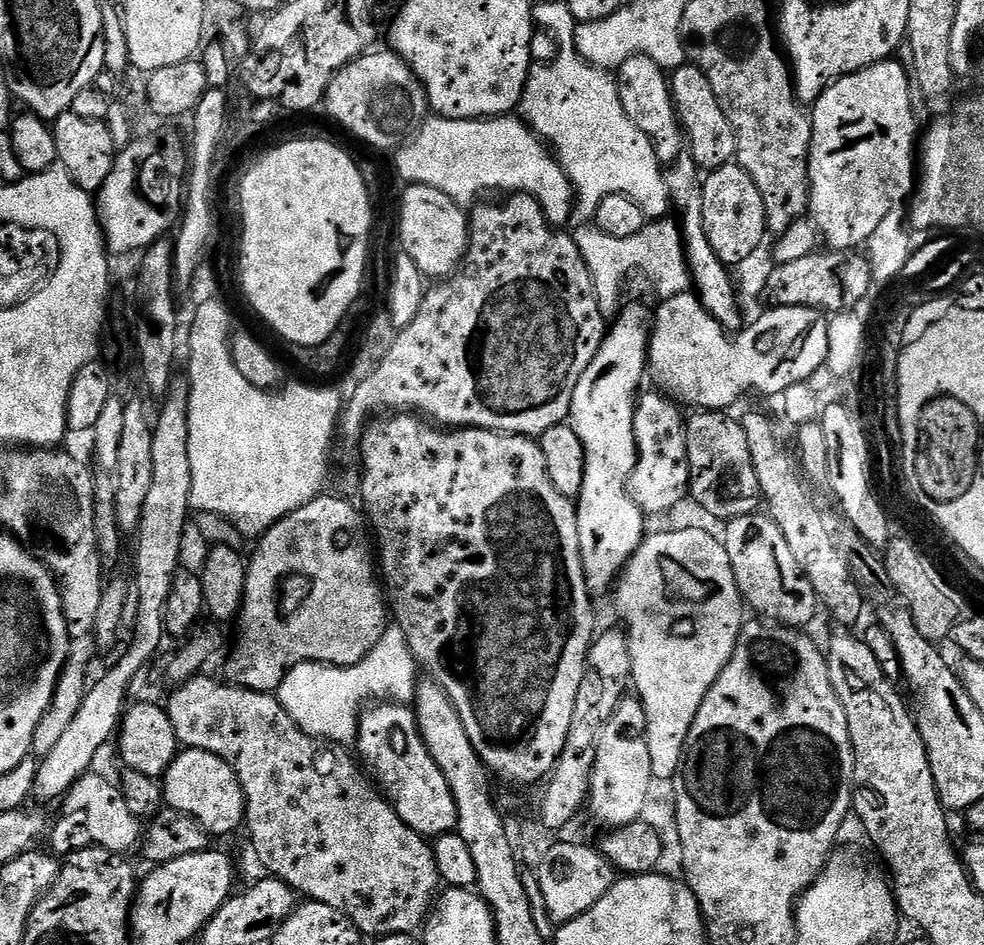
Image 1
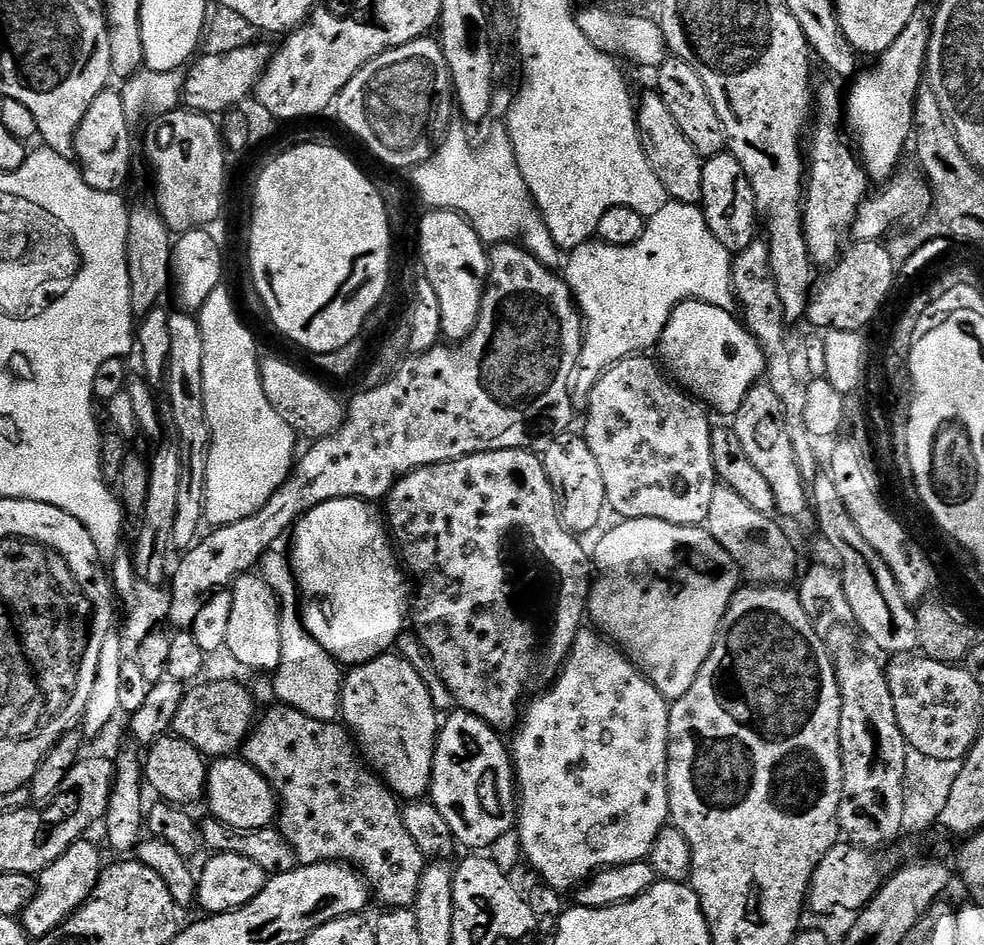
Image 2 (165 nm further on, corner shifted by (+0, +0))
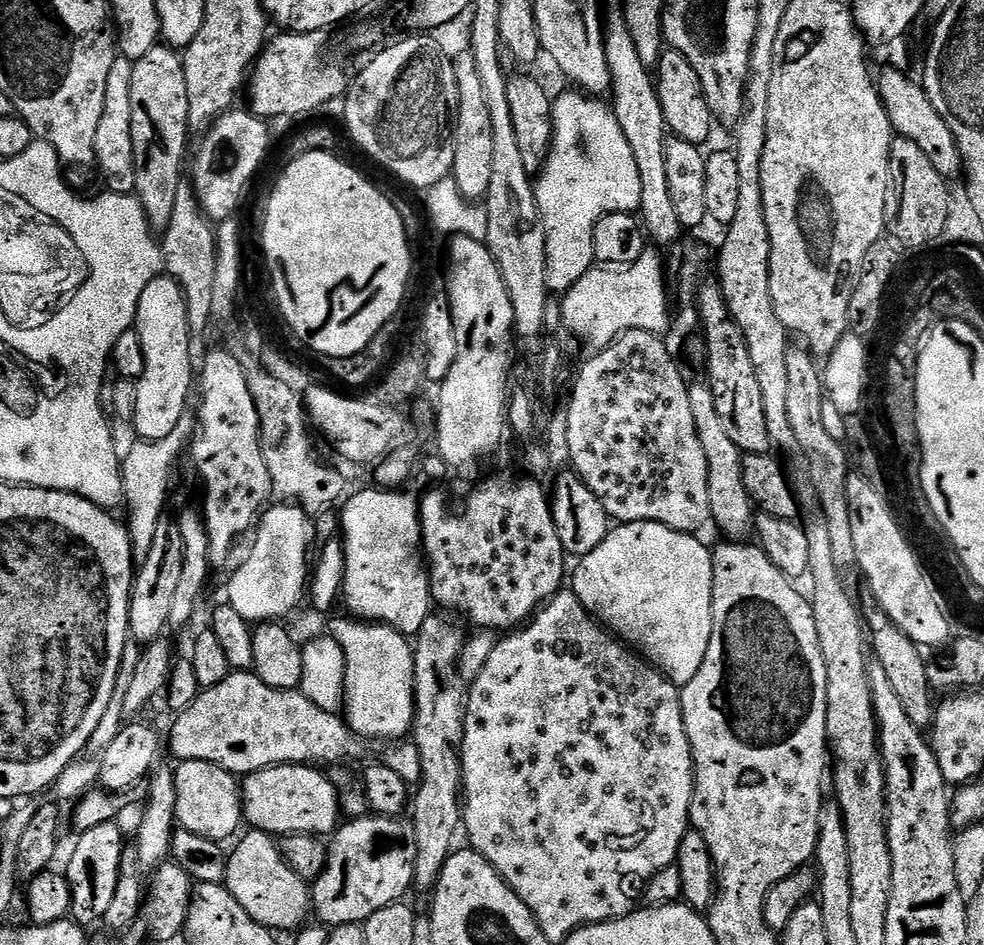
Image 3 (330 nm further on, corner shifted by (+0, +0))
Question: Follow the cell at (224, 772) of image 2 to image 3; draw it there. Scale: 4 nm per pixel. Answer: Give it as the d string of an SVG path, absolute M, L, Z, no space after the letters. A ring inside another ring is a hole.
M278 764L275 767L262 769L245 775L242 780L242 816L248 820L257 832L266 832L273 837L289 836L295 832L314 832L317 836L327 837L335 833L338 821L342 816L340 797L327 775L324 776L312 766L304 764Z

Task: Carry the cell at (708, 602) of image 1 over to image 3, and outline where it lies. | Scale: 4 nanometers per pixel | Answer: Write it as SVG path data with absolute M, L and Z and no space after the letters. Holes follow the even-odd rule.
M654 522L620 524L613 527L608 537L594 546L590 554L579 557L577 564L580 565L570 576L571 591L580 599L584 609L677 686L688 684L690 678L702 670L710 646L714 570L709 545L704 545L700 538Z

